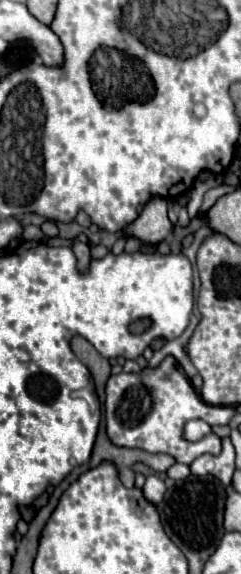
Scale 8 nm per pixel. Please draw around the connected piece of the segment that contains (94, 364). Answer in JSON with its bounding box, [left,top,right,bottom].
[71,336,111,398]

